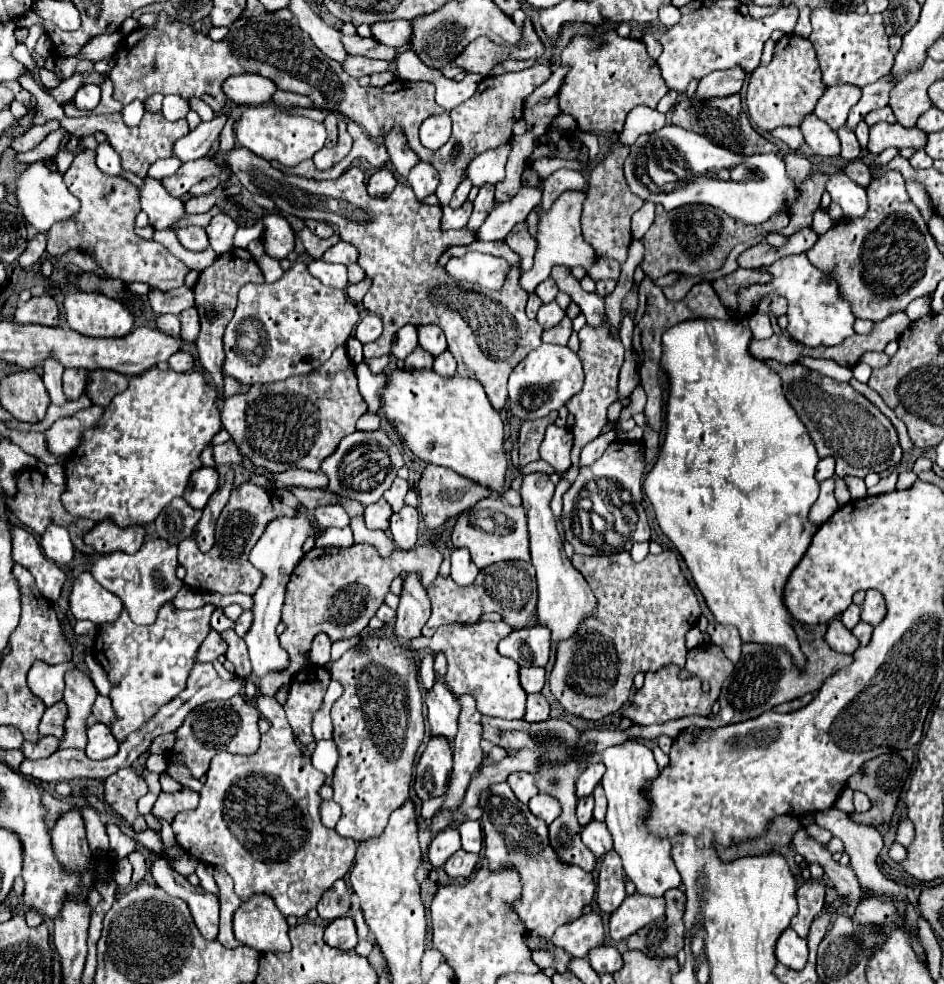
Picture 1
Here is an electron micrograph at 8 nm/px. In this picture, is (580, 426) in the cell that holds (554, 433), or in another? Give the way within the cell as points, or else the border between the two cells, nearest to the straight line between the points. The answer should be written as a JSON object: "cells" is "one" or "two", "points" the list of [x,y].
{"cells":"two","points":[[562,474],[566,473],[572,467],[571,451],[574,445],[574,437],[571,433],[571,430],[567,429],[567,427]]}

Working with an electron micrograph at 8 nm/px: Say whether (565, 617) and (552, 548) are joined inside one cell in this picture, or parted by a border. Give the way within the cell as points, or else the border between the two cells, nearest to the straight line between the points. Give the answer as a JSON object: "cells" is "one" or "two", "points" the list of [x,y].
{"cells":"one","points":[[558,596]]}

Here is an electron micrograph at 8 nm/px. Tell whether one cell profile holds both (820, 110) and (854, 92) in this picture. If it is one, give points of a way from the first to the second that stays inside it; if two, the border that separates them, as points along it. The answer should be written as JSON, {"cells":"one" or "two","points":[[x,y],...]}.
{"cells":"one","points":[[826,114],[839,101]]}

